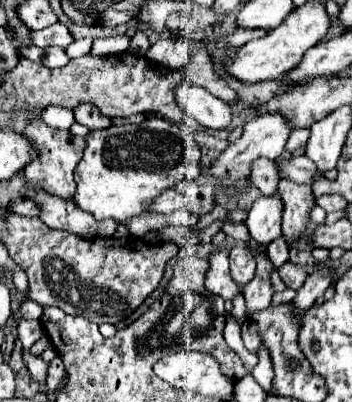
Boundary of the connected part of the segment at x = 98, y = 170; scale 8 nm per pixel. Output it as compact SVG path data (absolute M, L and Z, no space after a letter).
M159 116L147 118L141 124L91 130L85 140L85 154L75 168L77 190L73 202L99 220L127 220L135 214L143 214L147 202L157 198L161 190L181 178L197 178L197 174L201 174L201 152L193 134Z

